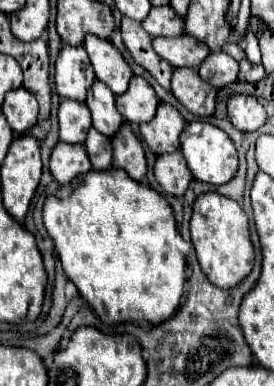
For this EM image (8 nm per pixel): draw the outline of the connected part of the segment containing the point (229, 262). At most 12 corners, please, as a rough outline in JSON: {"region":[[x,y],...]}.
{"region":[[220,193],[194,203],[192,245],[220,289],[254,267],[244,209]]}

